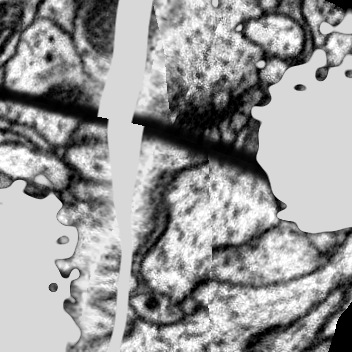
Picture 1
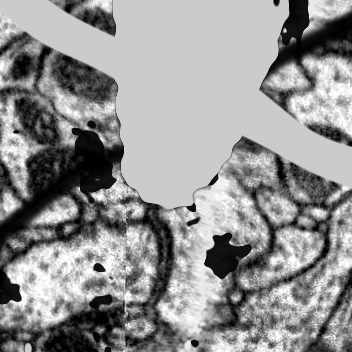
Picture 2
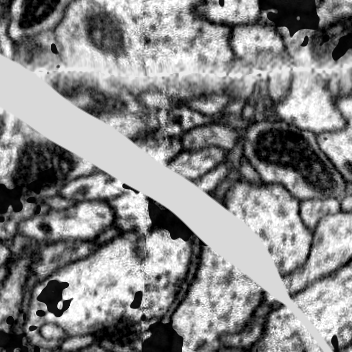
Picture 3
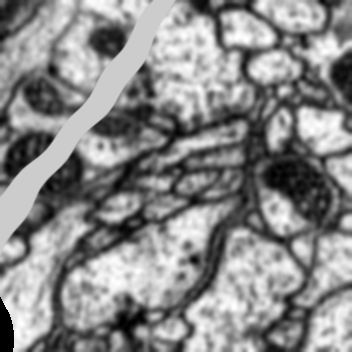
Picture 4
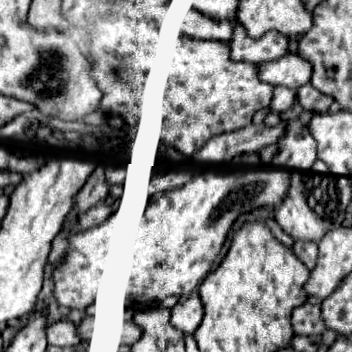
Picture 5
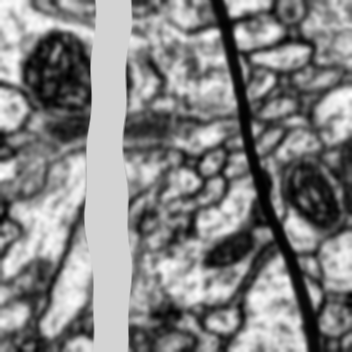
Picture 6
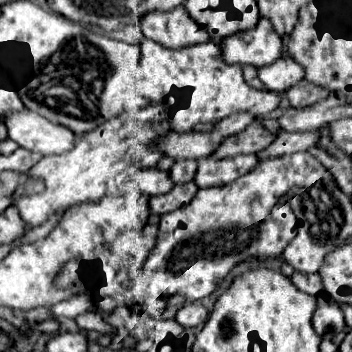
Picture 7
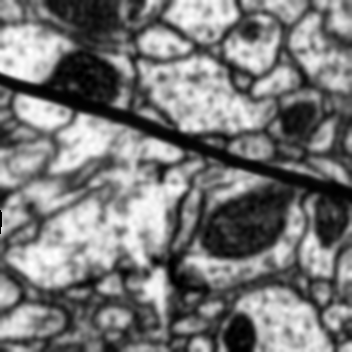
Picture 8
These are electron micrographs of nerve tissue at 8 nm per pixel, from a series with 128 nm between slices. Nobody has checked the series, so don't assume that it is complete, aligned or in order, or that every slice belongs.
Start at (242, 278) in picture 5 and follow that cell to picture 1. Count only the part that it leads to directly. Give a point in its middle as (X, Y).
(222, 192)

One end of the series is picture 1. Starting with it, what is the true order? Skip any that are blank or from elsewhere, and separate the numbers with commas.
1, 2, 3, 4, 5, 6, 7, 8

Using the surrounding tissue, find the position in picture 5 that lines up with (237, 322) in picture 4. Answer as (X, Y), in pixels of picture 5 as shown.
(239, 302)

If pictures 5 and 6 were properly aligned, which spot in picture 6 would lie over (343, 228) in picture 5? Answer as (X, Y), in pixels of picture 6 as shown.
(338, 220)

